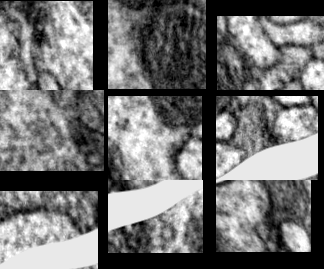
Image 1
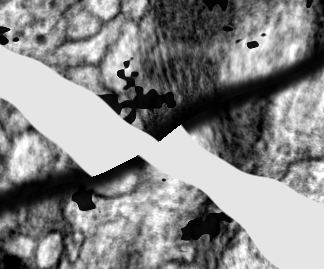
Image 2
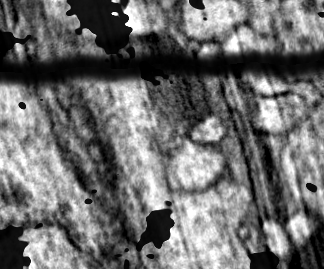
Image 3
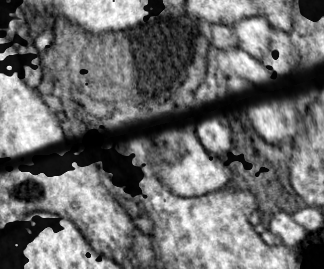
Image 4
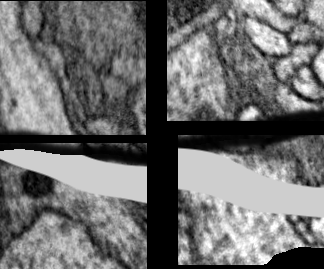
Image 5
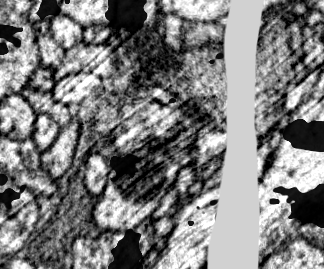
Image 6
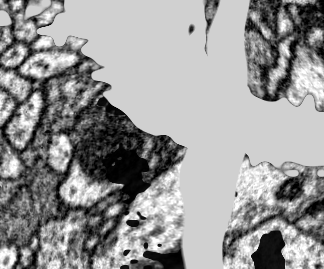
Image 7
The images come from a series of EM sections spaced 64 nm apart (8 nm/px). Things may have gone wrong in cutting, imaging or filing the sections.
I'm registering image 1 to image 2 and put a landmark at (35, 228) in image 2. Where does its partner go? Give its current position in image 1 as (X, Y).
(303, 212)

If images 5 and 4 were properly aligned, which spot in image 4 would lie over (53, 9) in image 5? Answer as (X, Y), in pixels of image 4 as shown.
(52, 67)

